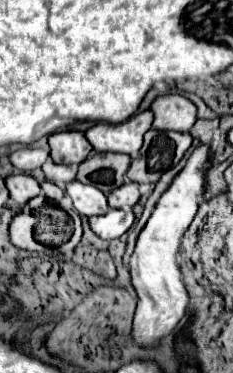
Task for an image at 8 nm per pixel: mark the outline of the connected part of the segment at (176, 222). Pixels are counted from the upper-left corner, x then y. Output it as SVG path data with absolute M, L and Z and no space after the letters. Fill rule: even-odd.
M200 144L188 158L184 170L174 178L172 186L162 194L150 220L138 236L136 250L130 258L130 272L132 286L138 296L138 306L134 314L134 338L142 346L152 346L156 340L170 334L176 328L176 324L184 318L188 294L182 284L178 252L184 232L188 230L198 212L198 198L206 192L206 174L210 166L212 148L208 144Z

